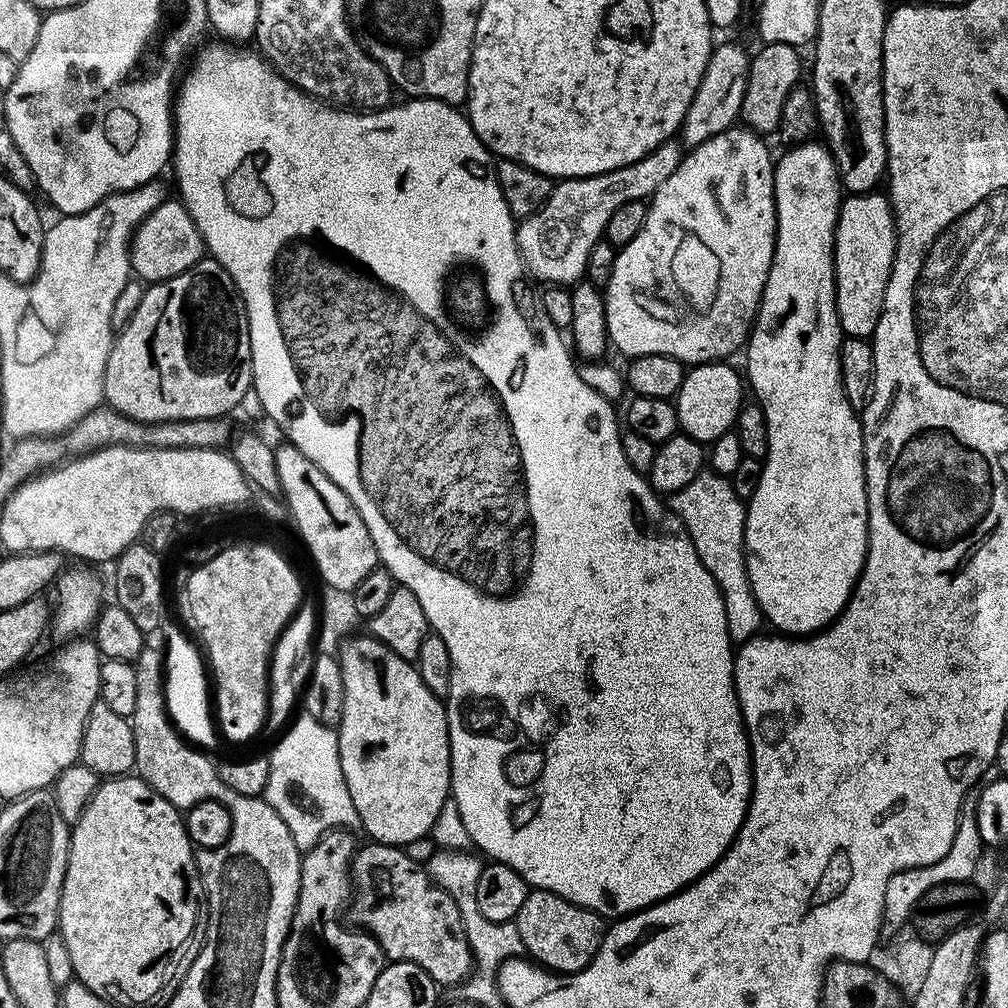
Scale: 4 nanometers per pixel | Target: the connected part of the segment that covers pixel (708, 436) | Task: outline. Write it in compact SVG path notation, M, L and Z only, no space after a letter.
M705 362L689 367L684 373L680 391L674 397L679 431L698 443L711 446L722 434L733 431L742 405L745 403L746 384L728 362Z

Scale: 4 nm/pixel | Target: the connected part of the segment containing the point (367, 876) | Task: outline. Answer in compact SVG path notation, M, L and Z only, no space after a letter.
M368 842L365 848L363 845L353 856L350 871L358 900L360 896L359 927L376 939L389 961L405 960L418 964L437 985L459 986L474 971L474 953L464 929L464 920L460 917L454 898L450 898L446 890L442 890L430 879L427 867L404 852L407 851L403 847L394 844Z

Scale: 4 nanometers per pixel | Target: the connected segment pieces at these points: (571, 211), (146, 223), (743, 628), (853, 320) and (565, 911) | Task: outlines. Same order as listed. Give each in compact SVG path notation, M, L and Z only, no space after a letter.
M679 139L668 140L658 146L646 158L634 162L630 166L622 166L618 170L610 170L597 176L579 176L577 180L561 179L553 187L550 198L530 218L519 221L516 225L516 249L520 252L520 260L525 266L527 275L533 281L541 280L544 286L572 286L587 273L590 250L604 236L604 228L610 222L610 214L631 200L647 201L678 170L684 161L686 148Z
M169 198L158 210L154 210L143 220L132 237L132 270L137 277L148 280L144 282L159 282L169 280L186 270L190 270L205 255L204 239L194 222L194 218L184 209L179 199Z
M701 470L690 486L682 486L682 490L671 493L670 507L686 526L694 542L694 550L698 550L698 558L702 558L702 566L706 566L714 582L718 582L718 590L726 606L726 630L733 645L745 644L761 635L763 628L760 627L765 627L766 621L750 586L744 550L744 527L748 514L745 501L734 494L731 479L711 470Z
M880 190L845 195L840 202L832 255L836 309L845 337L868 338L878 326L895 257L896 219L892 216L891 199Z
M532 888L515 921L524 952L556 974L581 972L598 954L606 931L605 917L541 888Z

